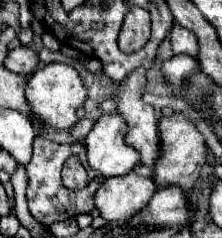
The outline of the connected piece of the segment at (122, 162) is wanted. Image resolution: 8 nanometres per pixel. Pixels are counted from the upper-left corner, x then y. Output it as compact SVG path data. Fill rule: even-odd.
M106 114L94 124L84 140L88 164L106 178L122 176L140 162L140 154L124 142L124 134L124 118L118 114Z

